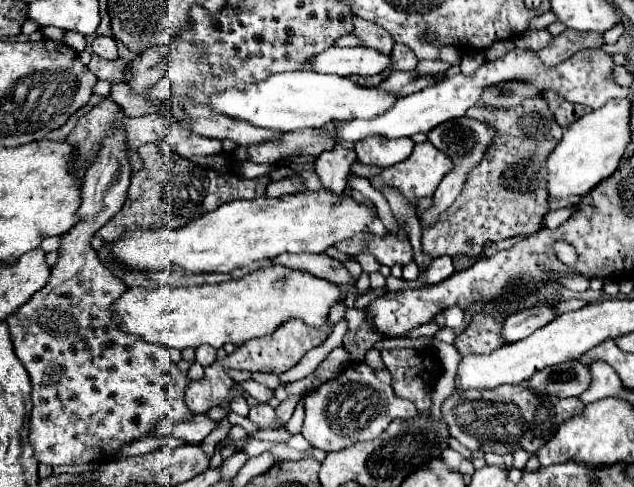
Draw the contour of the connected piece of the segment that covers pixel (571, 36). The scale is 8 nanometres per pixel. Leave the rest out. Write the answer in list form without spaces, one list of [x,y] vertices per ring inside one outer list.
[[[567,28],[563,34],[555,36],[551,40],[549,46],[545,46],[543,50],[539,50],[539,58],[543,60],[545,66],[555,66],[563,60],[567,60],[569,56],[573,56],[575,52],[583,50],[583,48],[599,48],[603,46],[603,34],[595,34],[595,32],[577,32]]]

